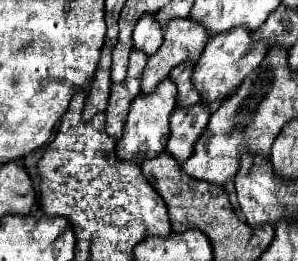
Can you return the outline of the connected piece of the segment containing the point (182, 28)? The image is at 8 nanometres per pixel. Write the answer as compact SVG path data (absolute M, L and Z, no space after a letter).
M173 19L163 31L163 45L147 61L141 75L141 95L149 95L181 63L197 63L205 49L205 33L187 19Z

